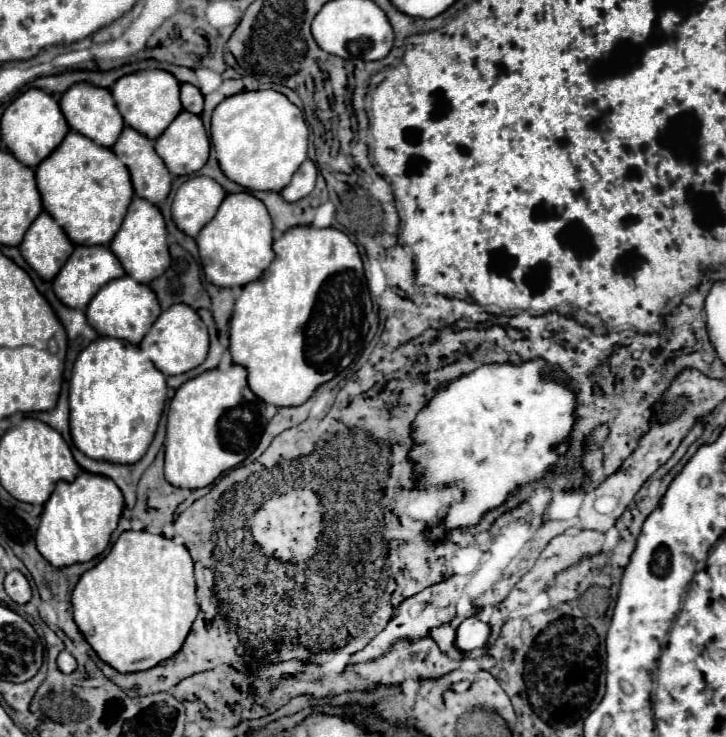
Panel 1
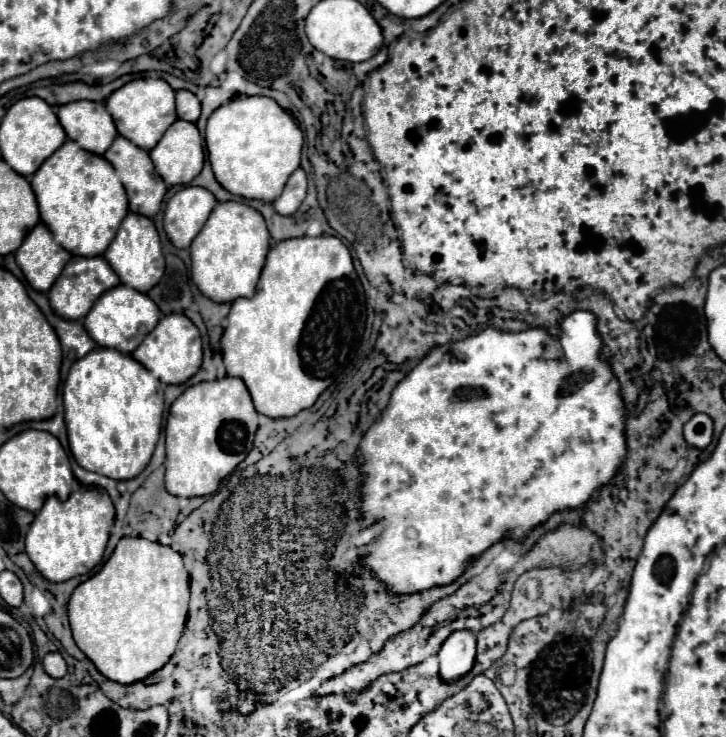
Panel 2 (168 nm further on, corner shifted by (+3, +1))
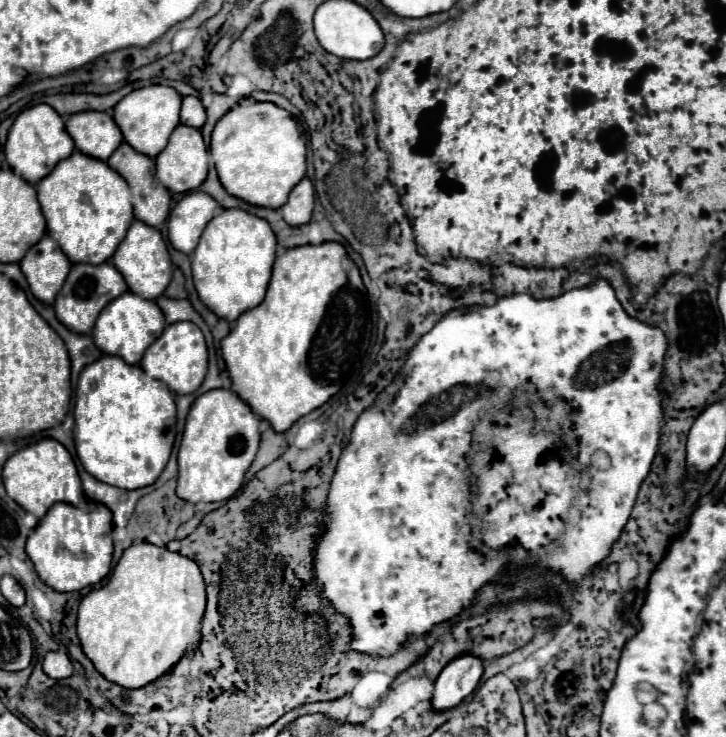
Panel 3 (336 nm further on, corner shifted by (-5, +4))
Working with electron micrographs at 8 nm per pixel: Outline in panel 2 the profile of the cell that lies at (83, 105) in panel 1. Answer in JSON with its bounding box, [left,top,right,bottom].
[58,100,118,156]

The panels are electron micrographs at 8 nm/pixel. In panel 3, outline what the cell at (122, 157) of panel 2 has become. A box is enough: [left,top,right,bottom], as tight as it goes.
[108,141,172,227]

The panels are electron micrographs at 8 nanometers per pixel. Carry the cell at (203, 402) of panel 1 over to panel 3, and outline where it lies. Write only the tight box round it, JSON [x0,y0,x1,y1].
[178,389,260,503]

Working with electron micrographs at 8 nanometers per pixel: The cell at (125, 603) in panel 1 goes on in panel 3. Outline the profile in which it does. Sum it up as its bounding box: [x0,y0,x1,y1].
[78,541,204,689]

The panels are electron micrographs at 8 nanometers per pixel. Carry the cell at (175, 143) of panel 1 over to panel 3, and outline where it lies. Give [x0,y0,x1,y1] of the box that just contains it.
[154,125,208,193]

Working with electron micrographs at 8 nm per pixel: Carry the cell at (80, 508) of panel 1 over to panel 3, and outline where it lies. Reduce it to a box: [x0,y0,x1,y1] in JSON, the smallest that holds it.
[26,501,112,591]

